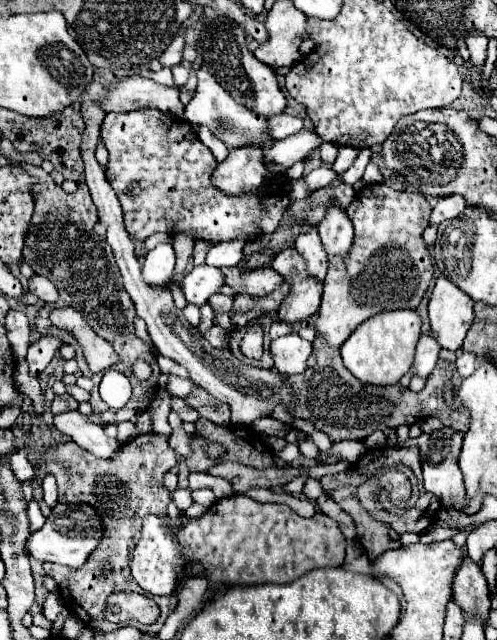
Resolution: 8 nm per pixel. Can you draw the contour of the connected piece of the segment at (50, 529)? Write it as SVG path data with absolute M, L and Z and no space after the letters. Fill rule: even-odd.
M57 504L43 524L43 528L35 530L29 534L25 542L25 554L29 558L41 560L41 562L55 562L55 564L65 564L69 568L79 568L85 564L89 554L97 548L101 540L101 518L89 504Z

